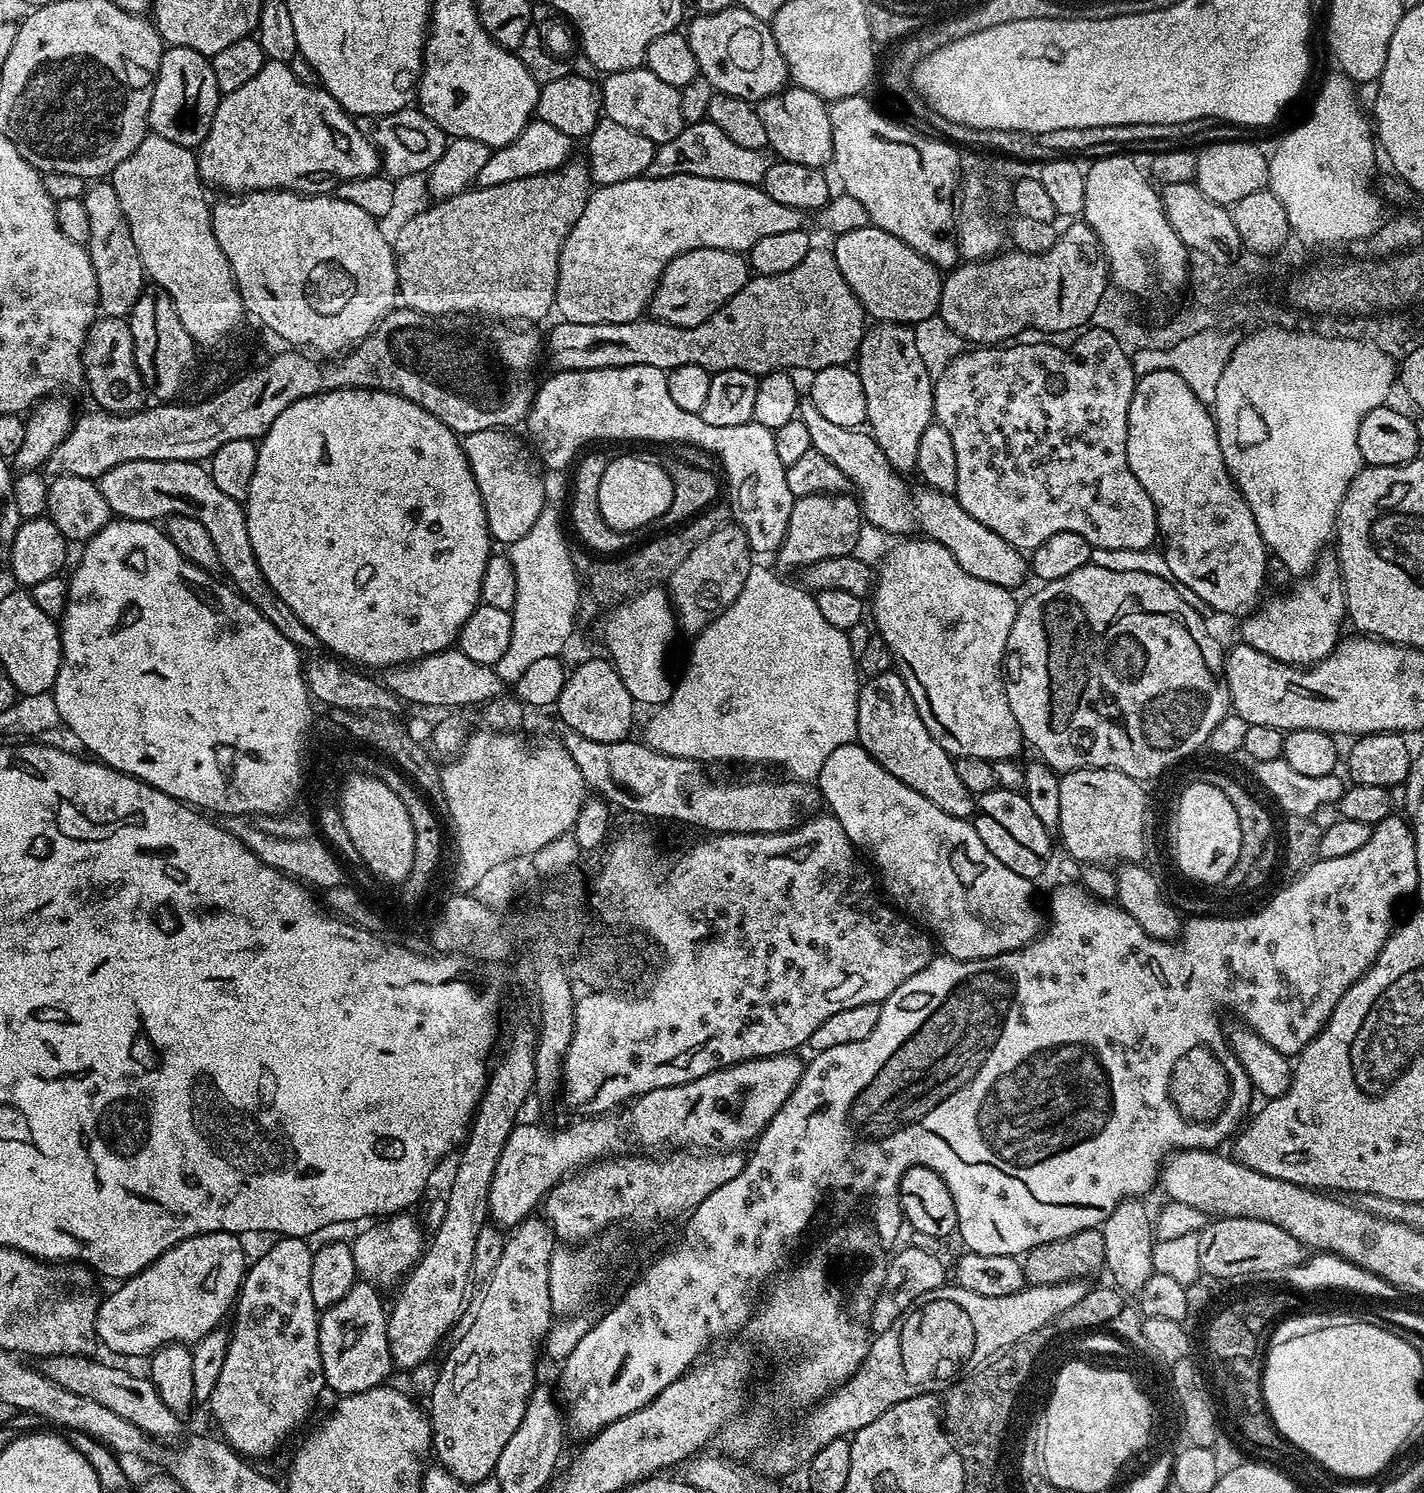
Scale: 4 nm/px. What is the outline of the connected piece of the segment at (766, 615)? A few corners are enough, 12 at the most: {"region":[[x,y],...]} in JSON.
{"region":[[753,566],[642,740],[817,779],[856,740],[849,633]]}

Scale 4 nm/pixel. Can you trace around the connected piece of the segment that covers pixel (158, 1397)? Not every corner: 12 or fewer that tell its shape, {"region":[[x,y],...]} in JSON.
{"region":[[79,1354],[50,1356],[58,1386],[172,1442],[181,1417],[147,1375]]}

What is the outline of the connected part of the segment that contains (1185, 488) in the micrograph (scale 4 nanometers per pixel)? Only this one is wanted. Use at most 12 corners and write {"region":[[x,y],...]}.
{"region":[[1141,375],[1126,458],[1176,584],[1261,603],[1270,553],[1213,413]]}

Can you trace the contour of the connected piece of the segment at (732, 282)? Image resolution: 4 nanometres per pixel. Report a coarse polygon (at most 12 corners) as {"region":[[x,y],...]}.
{"region":[[727,248],[678,254],[650,312],[693,328],[750,279]]}

